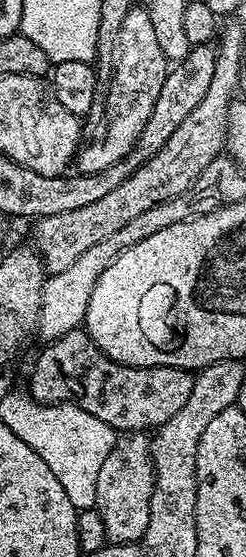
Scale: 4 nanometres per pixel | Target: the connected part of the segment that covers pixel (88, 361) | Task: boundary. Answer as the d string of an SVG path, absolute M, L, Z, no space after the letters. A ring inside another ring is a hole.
M84 328L52 339L41 350L28 393L37 402L72 402L118 432L149 432L163 425L191 397L194 375L174 366L124 366L104 354Z

